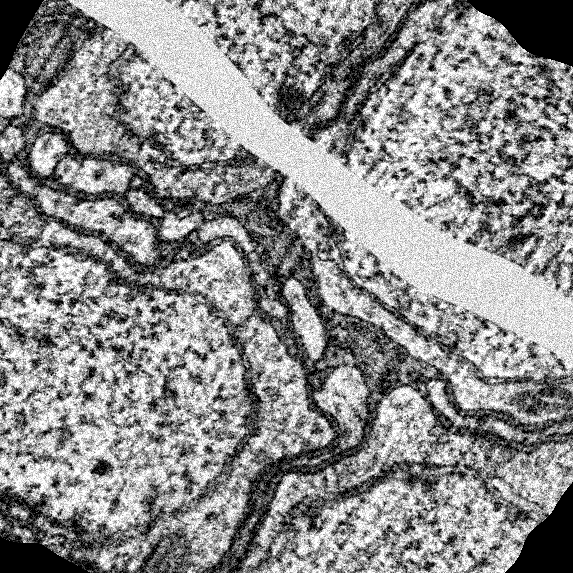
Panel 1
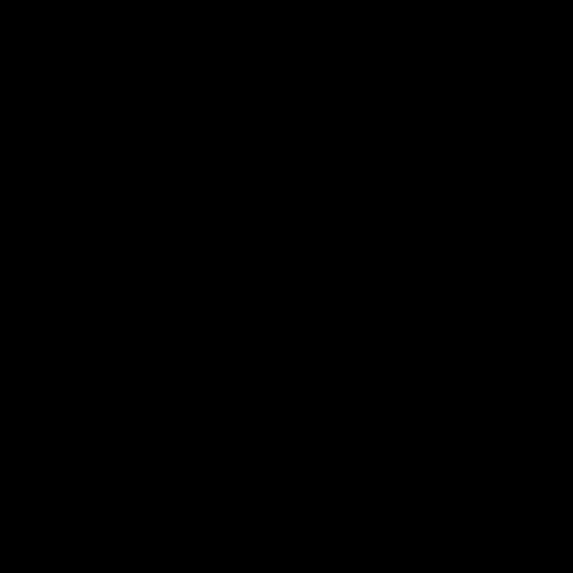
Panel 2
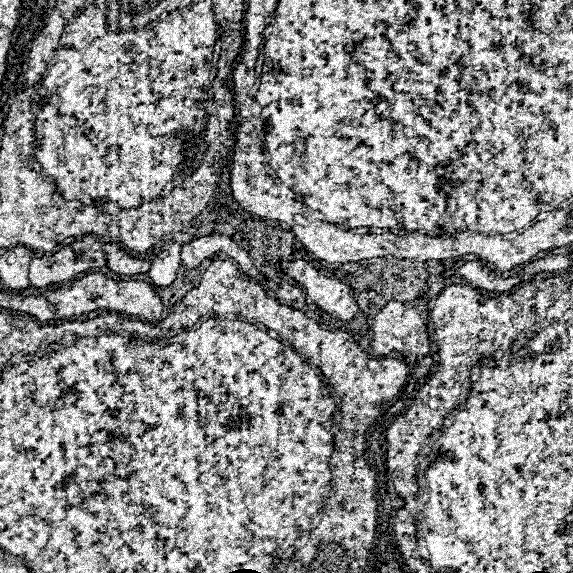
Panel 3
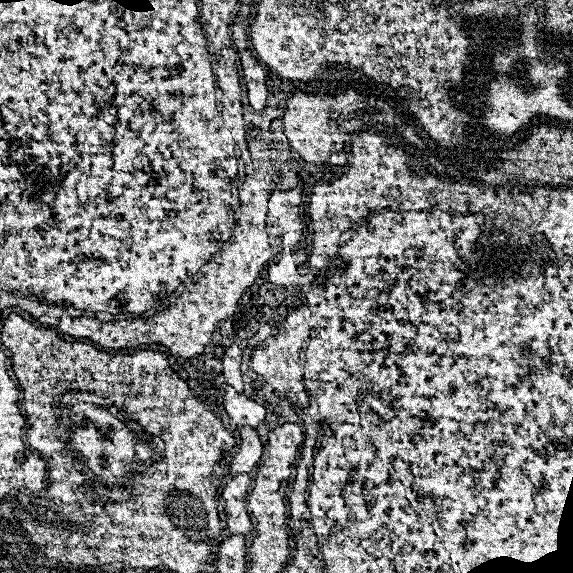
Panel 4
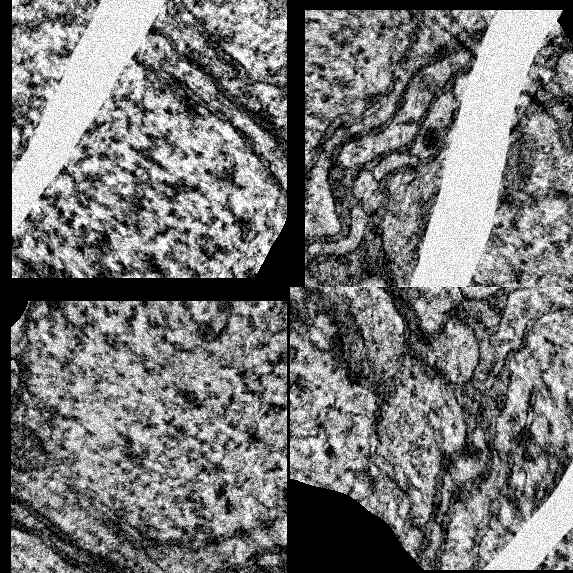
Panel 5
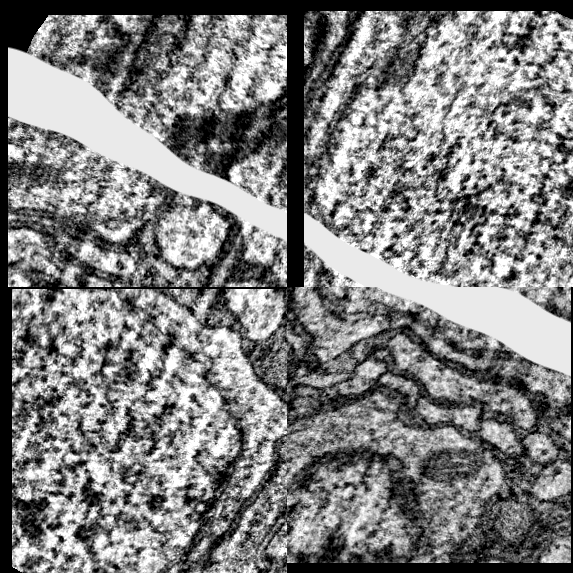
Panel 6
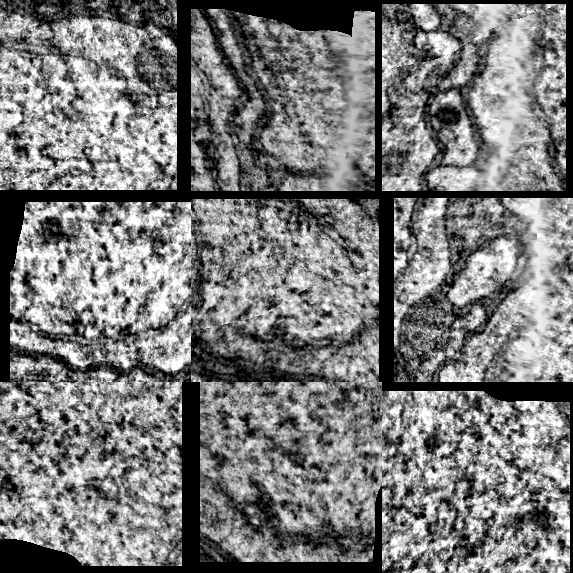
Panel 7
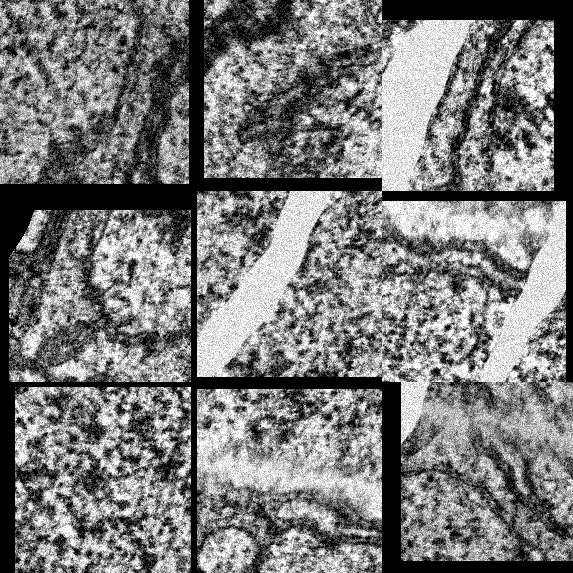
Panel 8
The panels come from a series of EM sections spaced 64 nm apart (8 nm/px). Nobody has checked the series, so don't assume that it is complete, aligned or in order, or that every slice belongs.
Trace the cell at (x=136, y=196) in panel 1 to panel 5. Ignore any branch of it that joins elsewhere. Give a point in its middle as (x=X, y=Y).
(x=386, y=164)

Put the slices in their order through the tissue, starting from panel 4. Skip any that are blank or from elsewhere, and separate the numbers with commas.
4, 6, 8, 5, 7, 3, 1

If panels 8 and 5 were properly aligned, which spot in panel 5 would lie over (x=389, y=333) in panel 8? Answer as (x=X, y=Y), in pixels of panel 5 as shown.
(x=357, y=16)

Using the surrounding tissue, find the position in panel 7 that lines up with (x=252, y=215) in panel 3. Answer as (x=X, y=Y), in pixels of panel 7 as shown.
(x=402, y=337)

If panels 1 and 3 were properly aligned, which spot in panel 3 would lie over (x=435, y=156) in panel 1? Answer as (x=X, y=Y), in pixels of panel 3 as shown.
(x=343, y=125)

